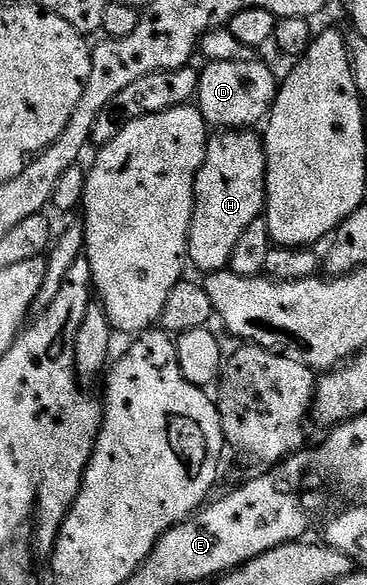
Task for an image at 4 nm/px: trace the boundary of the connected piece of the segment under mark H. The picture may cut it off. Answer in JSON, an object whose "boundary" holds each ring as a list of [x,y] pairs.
{"boundary":[[[223,129],[208,138],[205,161],[195,182],[195,212],[187,242],[190,266],[195,266],[202,273],[228,270],[241,233],[245,233],[245,229],[249,229],[249,225],[253,225],[253,221],[264,214],[267,201],[267,154],[263,151],[262,138],[255,133],[251,129]]]}

